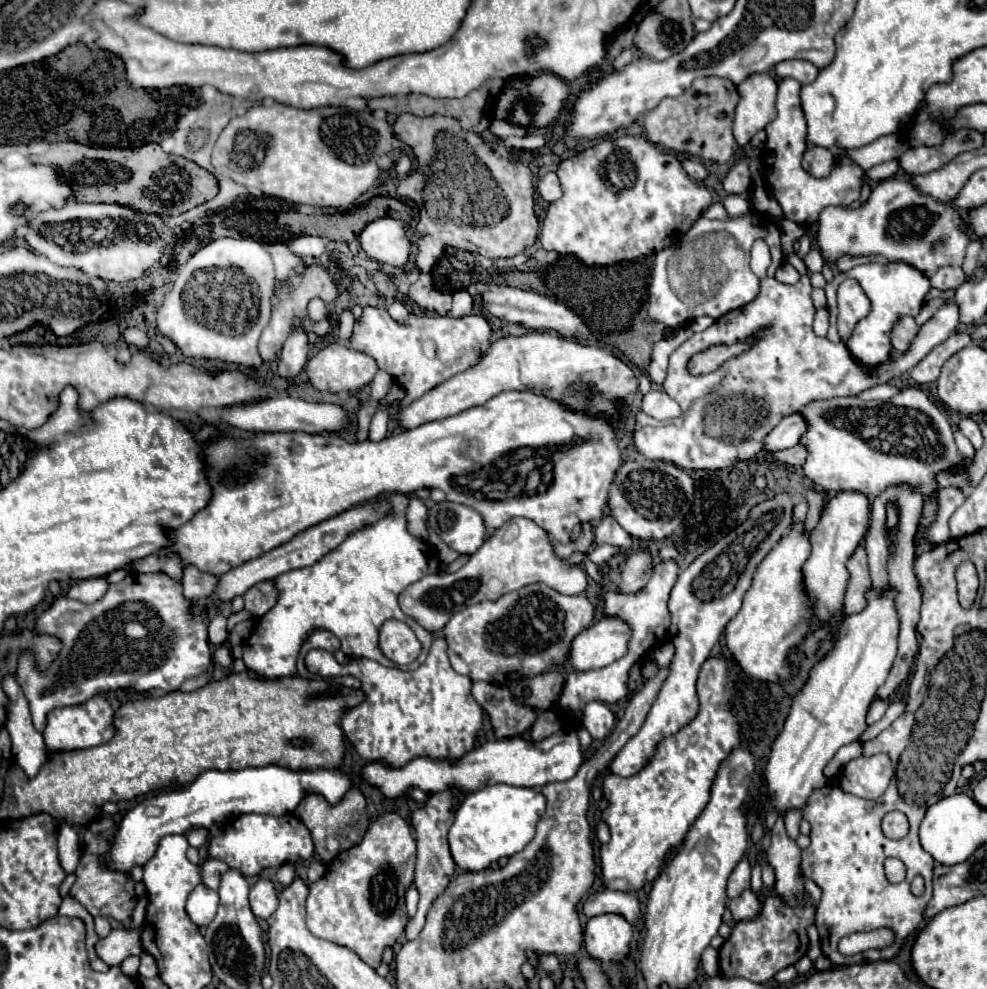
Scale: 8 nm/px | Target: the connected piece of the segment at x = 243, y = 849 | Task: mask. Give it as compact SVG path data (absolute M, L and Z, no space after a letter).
M246 813L230 821L218 837L212 837L208 843L208 857L228 863L228 867L238 869L244 877L254 877L262 869L280 867L284 863L300 867L304 861L312 859L314 845L310 831L296 817L270 817Z

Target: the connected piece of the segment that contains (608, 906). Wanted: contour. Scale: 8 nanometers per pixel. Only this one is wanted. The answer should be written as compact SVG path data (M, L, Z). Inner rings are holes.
M602 889L588 897L588 901L584 903L584 913L586 917L616 913L616 915L622 915L630 925L634 925L640 919L640 903L630 893Z

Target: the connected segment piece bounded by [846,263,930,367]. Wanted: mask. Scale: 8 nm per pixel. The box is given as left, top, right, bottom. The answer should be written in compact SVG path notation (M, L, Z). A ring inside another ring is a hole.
M866 263L866 265L856 265L856 269L846 271L846 277L858 279L860 287L872 301L872 311L868 313L866 319L862 319L852 337L848 339L848 349L850 353L868 367L876 367L882 361L890 359L892 353L892 343L890 343L890 331L894 323L902 315L916 317L924 305L924 295L930 291L930 281L924 273L918 269L906 265L906 263Z

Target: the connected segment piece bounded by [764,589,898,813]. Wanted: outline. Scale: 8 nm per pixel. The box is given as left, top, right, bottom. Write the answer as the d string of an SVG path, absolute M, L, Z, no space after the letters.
M894 591L866 593L868 607L858 615L846 615L834 649L812 667L808 683L794 697L790 715L782 733L772 745L770 759L764 769L768 787L766 809L778 807L782 813L802 807L814 789L826 785L822 769L834 753L856 741L866 729L866 713L876 689L886 681L896 657L898 615L894 609Z

